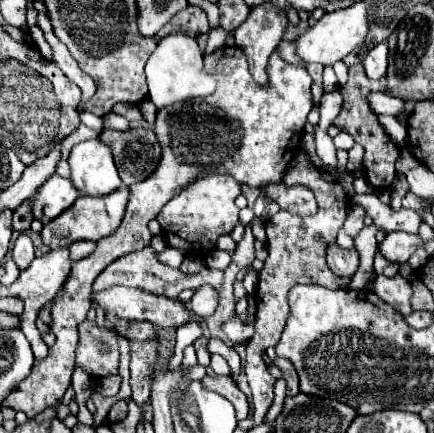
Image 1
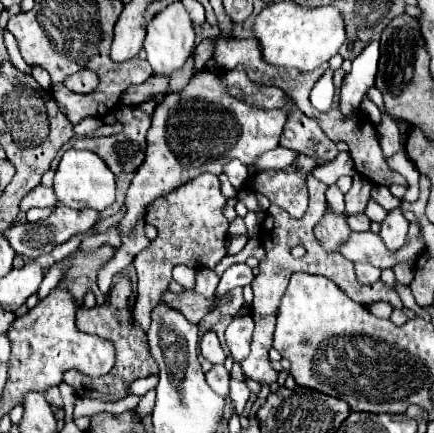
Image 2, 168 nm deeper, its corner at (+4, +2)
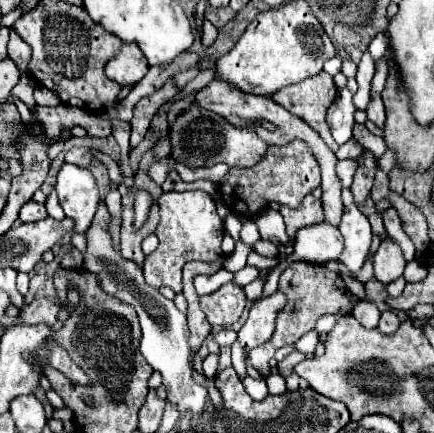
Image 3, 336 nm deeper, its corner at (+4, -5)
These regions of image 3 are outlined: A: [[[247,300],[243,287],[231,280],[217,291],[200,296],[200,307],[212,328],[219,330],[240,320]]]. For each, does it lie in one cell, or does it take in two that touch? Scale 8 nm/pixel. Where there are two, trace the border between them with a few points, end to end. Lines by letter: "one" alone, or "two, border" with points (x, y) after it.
A: one

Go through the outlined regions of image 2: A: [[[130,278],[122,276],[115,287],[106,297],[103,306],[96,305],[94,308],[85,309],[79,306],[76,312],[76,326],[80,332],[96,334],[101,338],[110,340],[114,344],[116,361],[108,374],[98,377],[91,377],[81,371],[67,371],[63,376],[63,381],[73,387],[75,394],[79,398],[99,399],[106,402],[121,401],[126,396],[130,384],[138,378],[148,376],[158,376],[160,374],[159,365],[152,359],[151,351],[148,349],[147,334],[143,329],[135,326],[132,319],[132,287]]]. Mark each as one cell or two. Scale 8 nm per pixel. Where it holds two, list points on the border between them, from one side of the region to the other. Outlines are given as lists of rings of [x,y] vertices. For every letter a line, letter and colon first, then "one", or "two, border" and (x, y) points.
A: one

